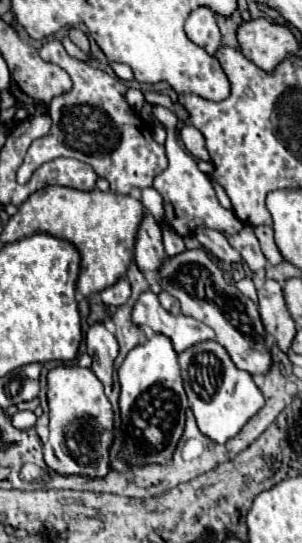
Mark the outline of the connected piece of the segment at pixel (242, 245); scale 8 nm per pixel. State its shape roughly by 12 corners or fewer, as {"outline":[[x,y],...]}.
{"outline":[[250,225],[226,235],[252,271],[266,265],[260,243]]}

